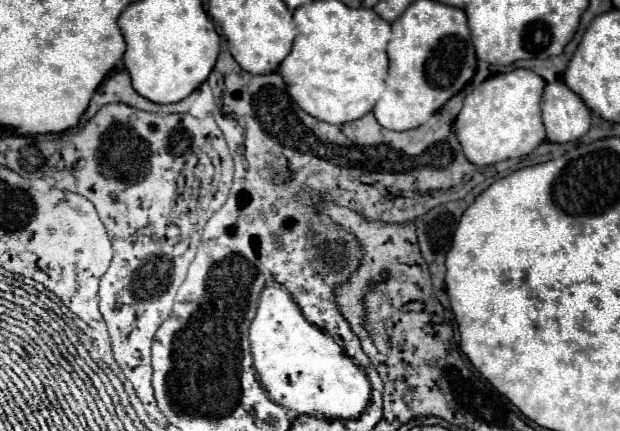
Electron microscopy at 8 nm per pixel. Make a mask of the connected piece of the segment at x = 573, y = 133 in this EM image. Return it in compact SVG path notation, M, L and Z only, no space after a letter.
M564 82L546 84L542 118L550 142L572 142L590 130L590 110Z

